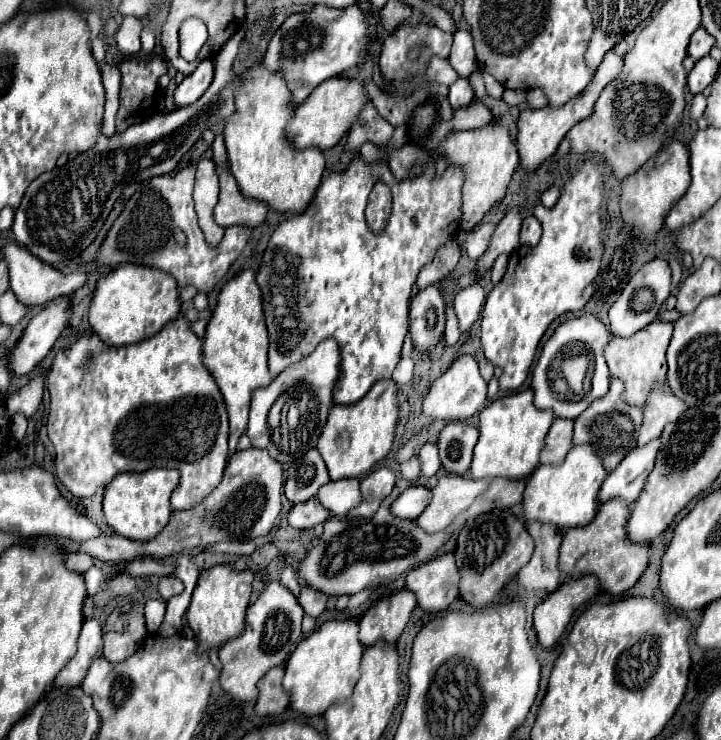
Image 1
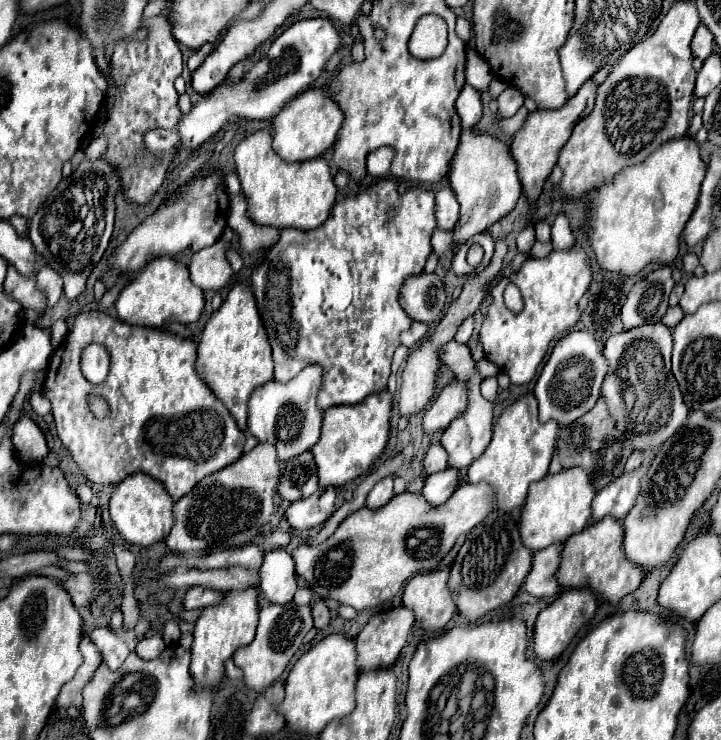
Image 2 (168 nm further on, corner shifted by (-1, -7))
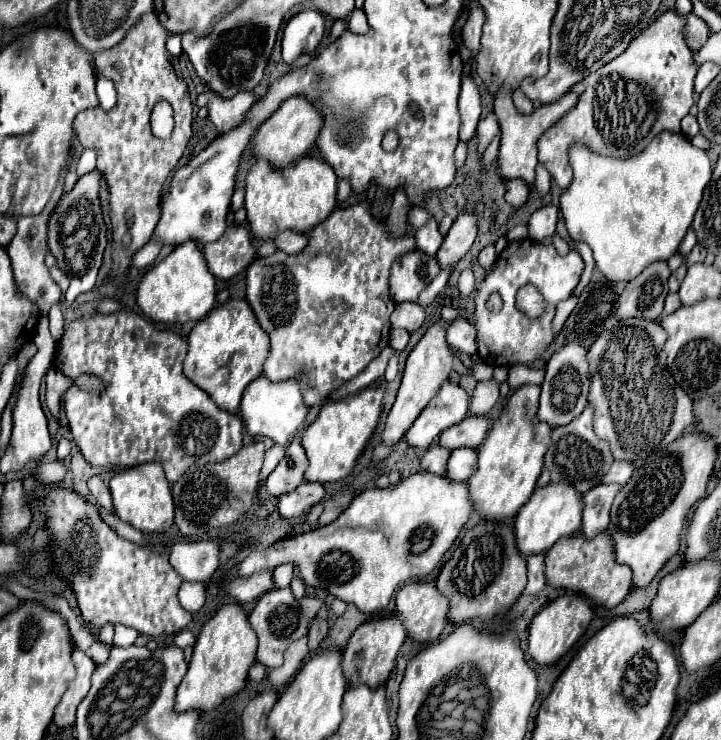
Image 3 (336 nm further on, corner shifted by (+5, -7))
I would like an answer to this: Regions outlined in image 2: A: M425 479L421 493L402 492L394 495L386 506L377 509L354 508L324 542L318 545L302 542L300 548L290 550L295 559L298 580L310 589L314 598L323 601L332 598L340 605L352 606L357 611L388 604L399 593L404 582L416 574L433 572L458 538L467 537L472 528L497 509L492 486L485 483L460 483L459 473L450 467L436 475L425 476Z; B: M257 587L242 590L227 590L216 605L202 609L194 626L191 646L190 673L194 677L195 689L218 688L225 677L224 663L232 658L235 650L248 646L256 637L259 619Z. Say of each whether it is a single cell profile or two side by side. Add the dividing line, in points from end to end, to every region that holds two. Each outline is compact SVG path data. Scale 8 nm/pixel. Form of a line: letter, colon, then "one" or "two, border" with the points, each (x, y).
A: two, border (460, 483), (436, 507), (426, 504), (420, 497), (421, 493)
B: one

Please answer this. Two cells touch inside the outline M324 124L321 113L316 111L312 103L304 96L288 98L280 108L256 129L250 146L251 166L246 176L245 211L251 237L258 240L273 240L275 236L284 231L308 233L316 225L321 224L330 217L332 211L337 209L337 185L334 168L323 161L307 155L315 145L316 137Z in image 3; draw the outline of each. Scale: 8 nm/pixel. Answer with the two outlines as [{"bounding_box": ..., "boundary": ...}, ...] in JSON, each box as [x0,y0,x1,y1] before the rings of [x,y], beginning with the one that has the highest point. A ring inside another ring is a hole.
[{"bounding_box":[250,96,324,168],"boundary":[[[304,96],[288,98],[280,108],[256,129],[250,146],[250,157],[266,160],[273,168],[286,168],[299,160],[315,145],[316,137],[324,124],[321,113]]]},{"bounding_box":[245,155,339,241],"boundary":[[[304,155],[279,170],[262,158],[250,157],[250,160],[245,181],[245,211],[253,239],[270,241],[284,231],[311,232],[337,209],[339,179],[334,168],[323,159]]]}]

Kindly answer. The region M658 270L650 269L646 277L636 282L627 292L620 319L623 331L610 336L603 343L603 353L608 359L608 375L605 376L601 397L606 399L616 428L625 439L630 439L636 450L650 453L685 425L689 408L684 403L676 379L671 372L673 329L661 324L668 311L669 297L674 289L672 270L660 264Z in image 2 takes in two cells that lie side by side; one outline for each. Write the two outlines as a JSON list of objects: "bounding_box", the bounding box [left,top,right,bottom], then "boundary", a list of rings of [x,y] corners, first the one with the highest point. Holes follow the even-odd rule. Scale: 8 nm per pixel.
[{"bounding_box":[620,264,675,331],"boundary":[[[663,264],[656,267],[660,268],[650,269],[647,276],[642,277],[627,292],[626,301],[620,312],[623,331],[646,324],[657,324],[668,311],[670,293],[675,286],[672,279],[673,269]]]},{"bounding_box":[601,322,689,453],"boundary":[[[661,322],[646,324],[610,336],[603,343],[603,353],[608,359],[608,375],[605,376],[601,397],[606,399],[616,428],[625,439],[630,439],[636,450],[650,453],[685,425],[689,408],[684,403],[676,379],[671,372],[673,329]]]}]

